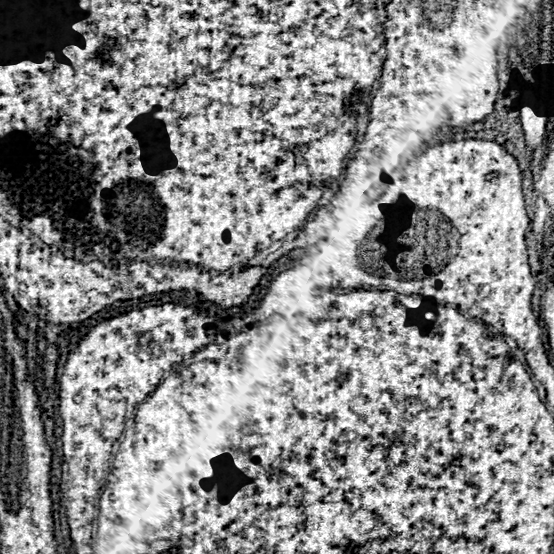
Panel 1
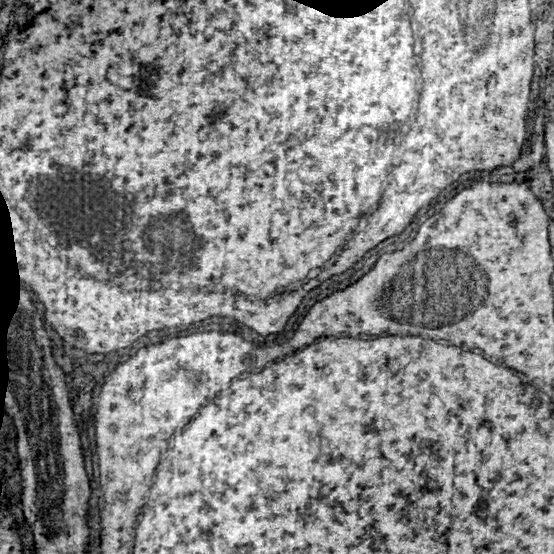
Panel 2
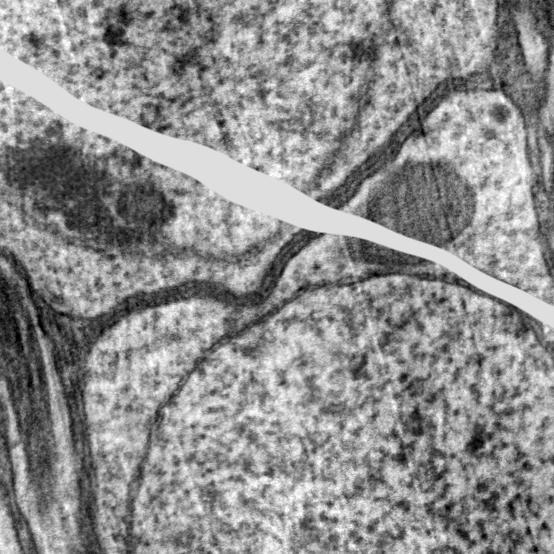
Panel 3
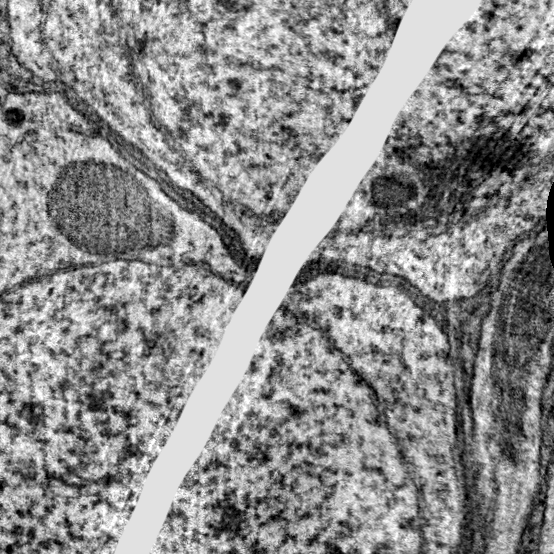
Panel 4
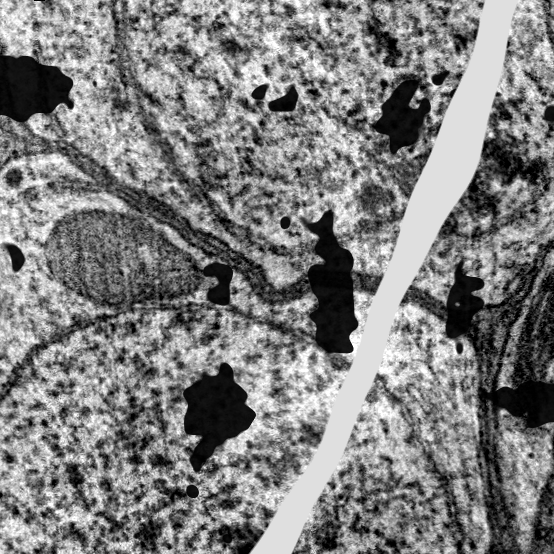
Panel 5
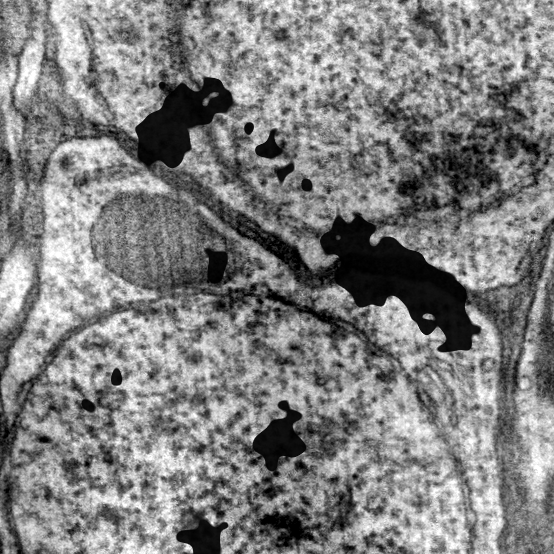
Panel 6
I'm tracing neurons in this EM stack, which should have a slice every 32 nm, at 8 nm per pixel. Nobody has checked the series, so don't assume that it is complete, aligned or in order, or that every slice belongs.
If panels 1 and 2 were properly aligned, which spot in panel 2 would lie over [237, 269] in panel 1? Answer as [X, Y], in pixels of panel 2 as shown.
[275, 300]

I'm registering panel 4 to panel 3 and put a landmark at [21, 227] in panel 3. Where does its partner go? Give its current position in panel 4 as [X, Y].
[509, 213]

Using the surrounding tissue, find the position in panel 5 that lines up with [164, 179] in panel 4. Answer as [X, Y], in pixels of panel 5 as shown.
[184, 229]

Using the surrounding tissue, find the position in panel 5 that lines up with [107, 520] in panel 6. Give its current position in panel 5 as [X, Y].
[74, 538]

